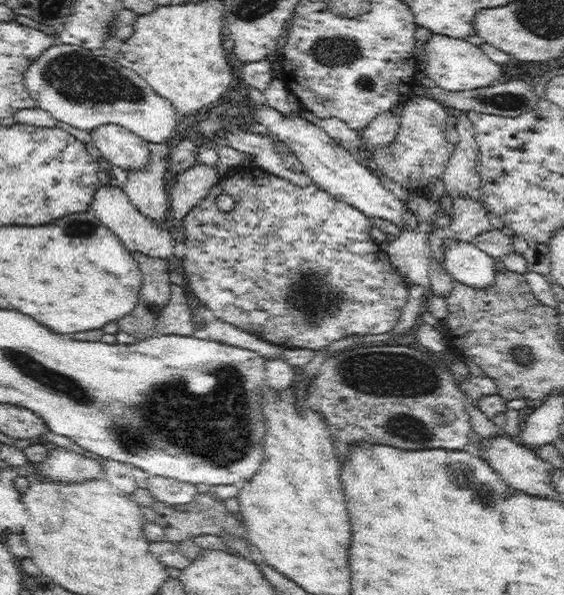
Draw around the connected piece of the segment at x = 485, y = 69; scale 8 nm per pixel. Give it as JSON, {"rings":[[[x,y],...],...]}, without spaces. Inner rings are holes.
{"rings":[[[434,33],[424,46],[425,73],[438,87],[446,91],[480,89],[504,80],[505,69],[502,69],[502,64],[494,62],[480,46],[473,45],[467,40]]]}

